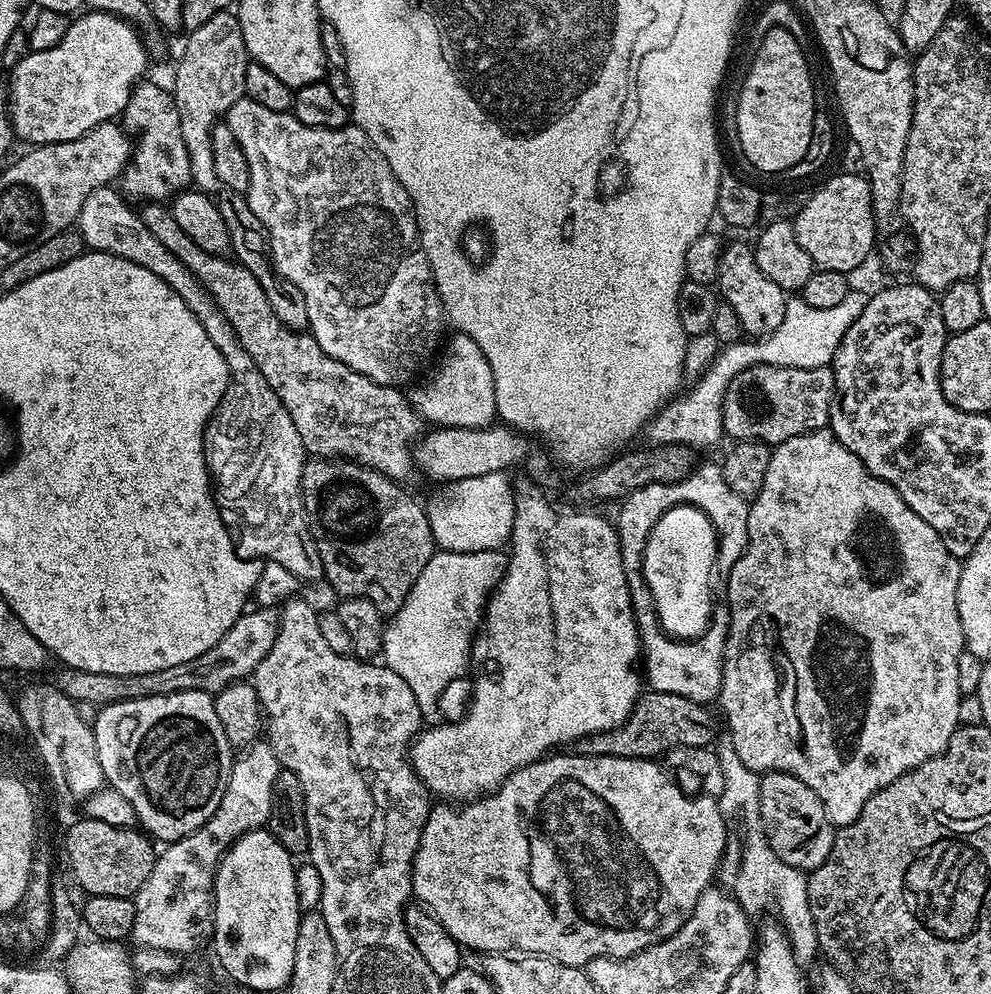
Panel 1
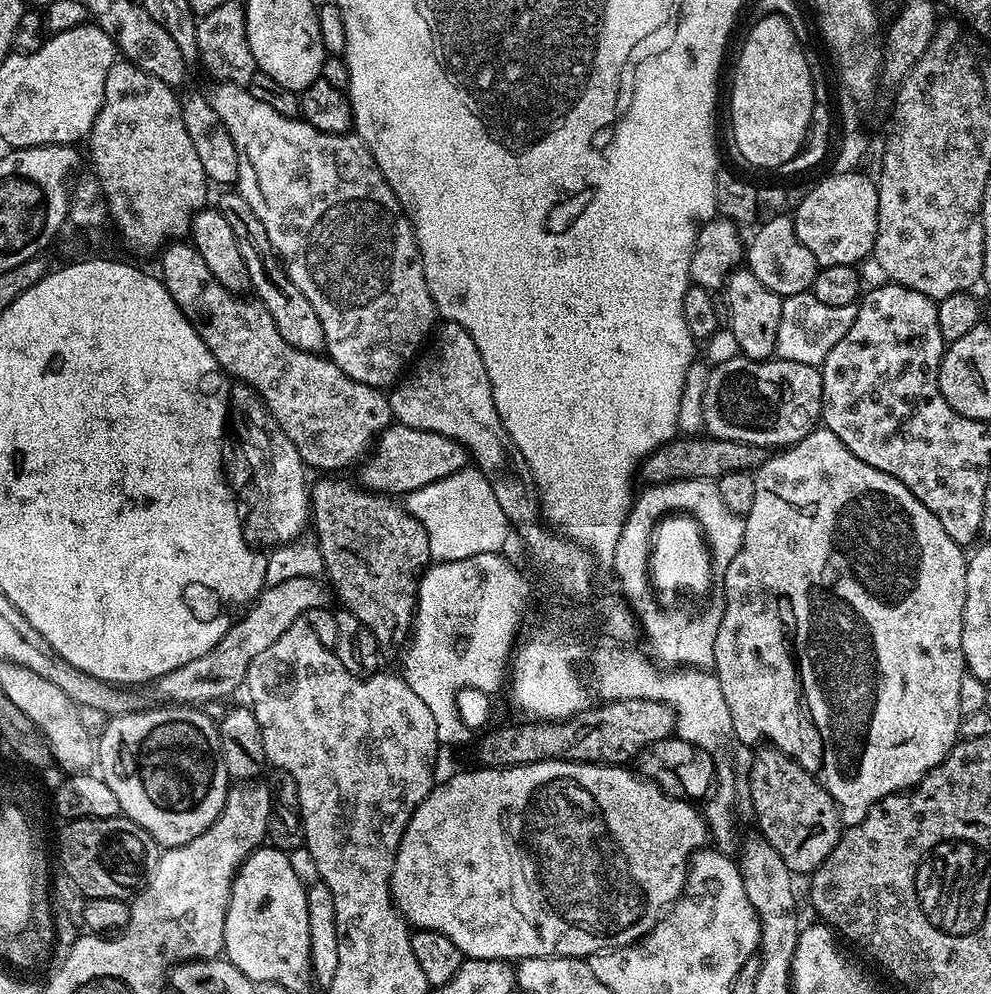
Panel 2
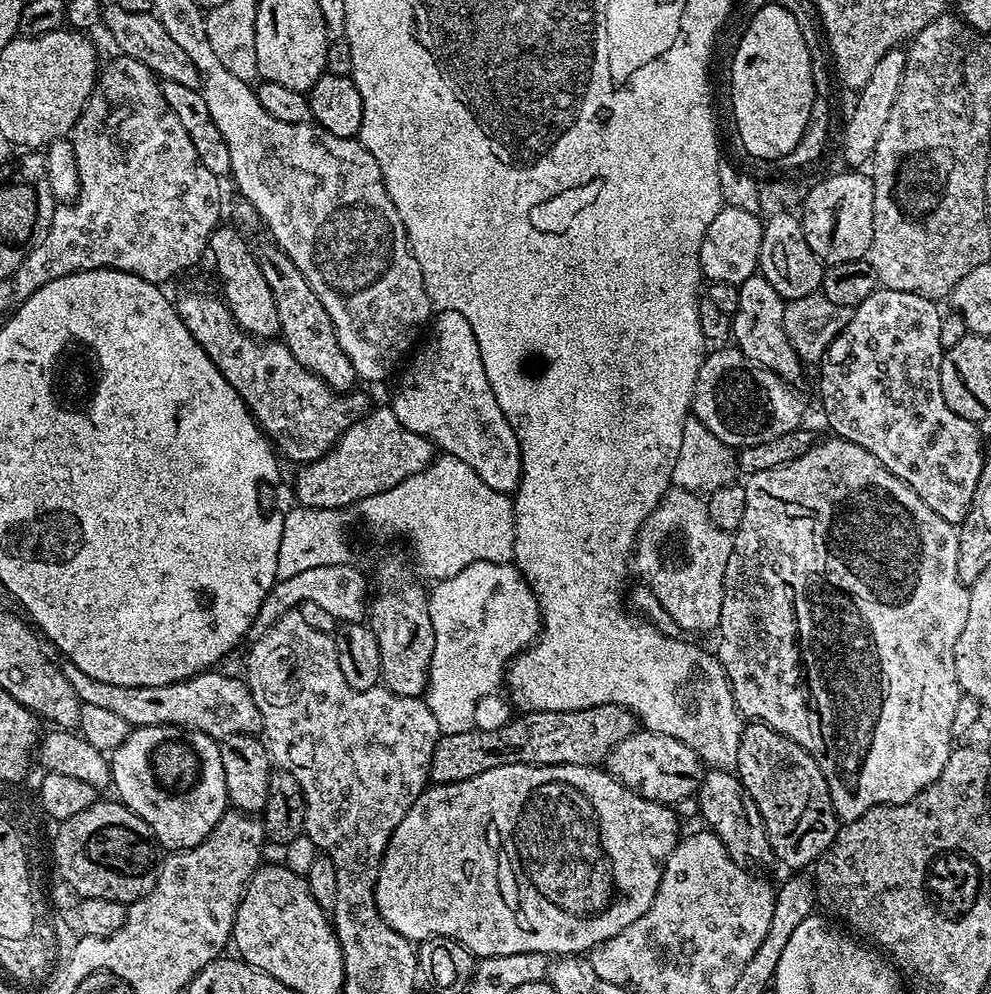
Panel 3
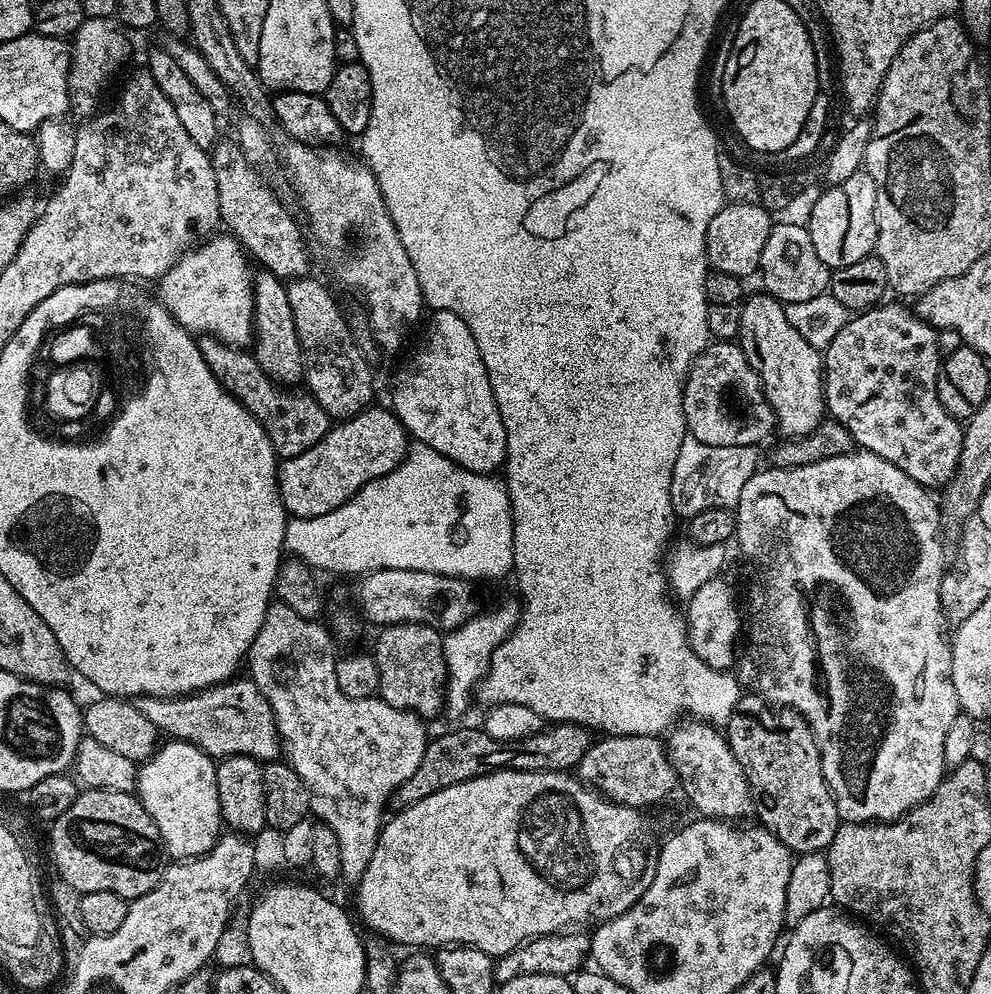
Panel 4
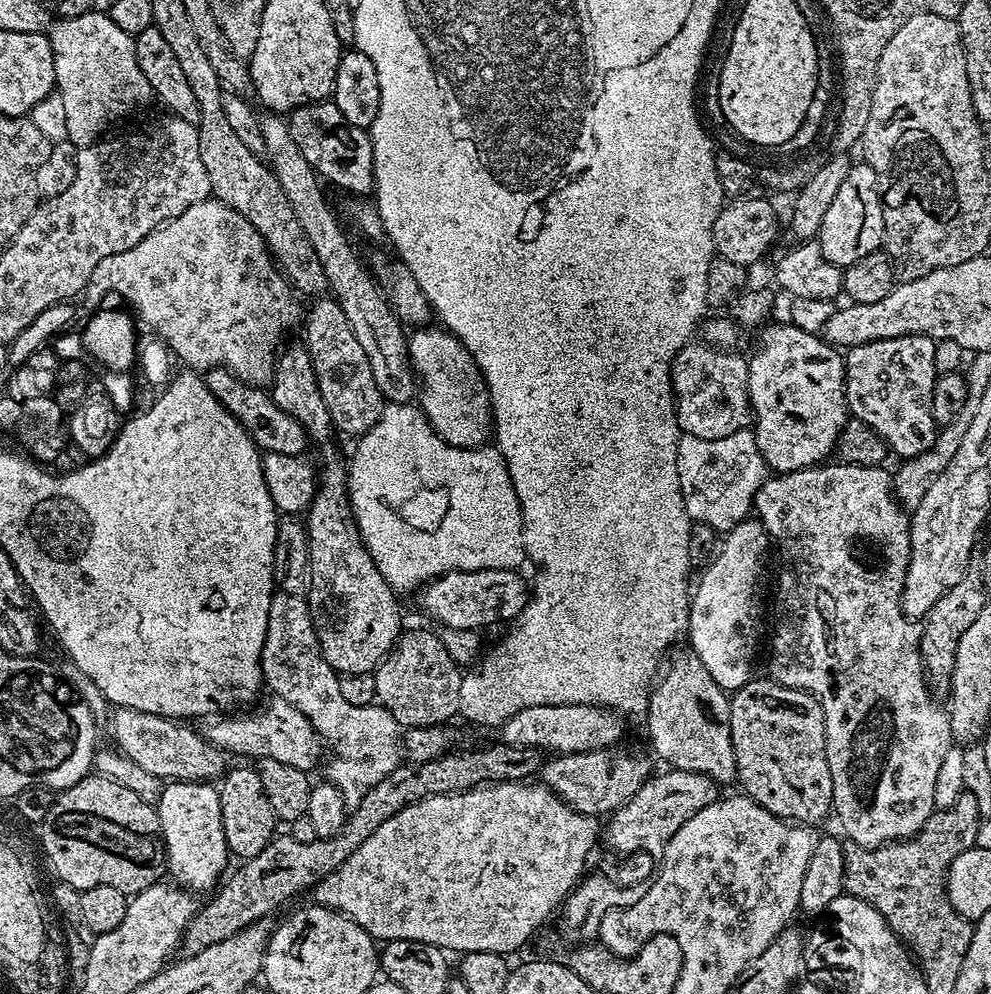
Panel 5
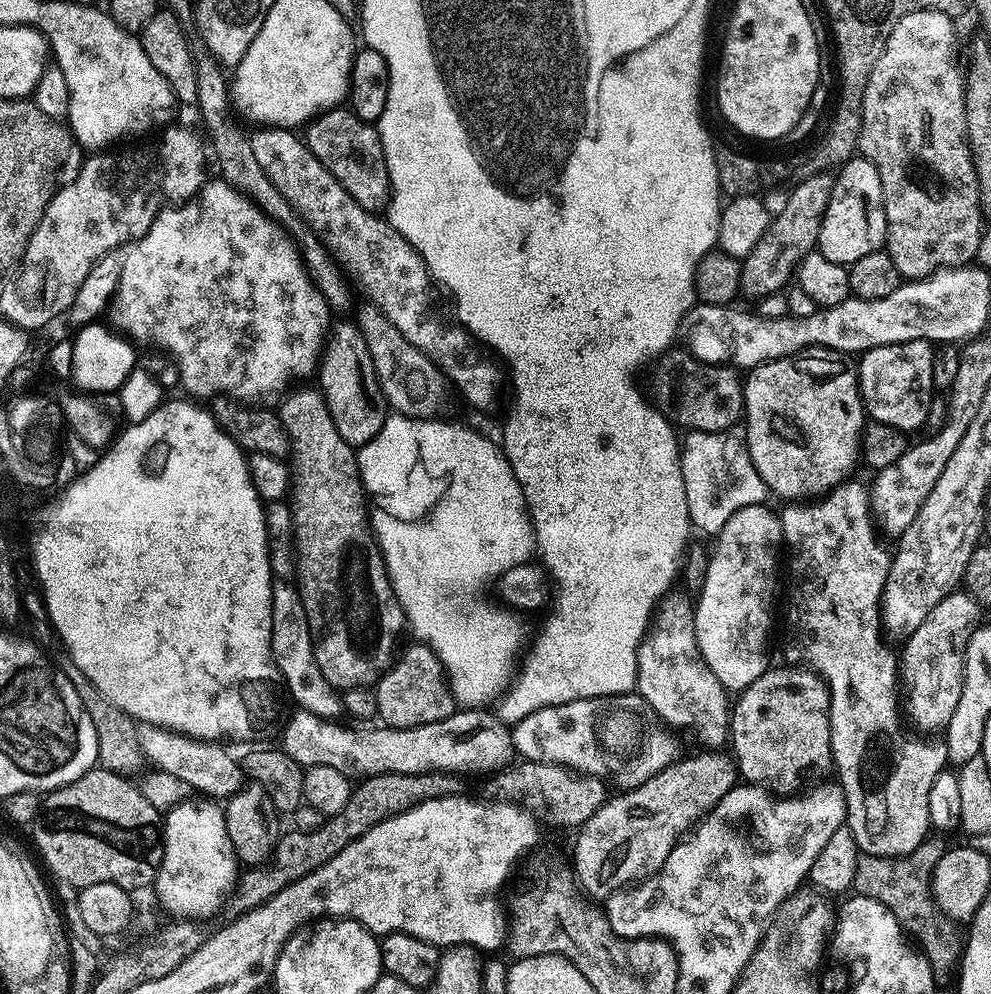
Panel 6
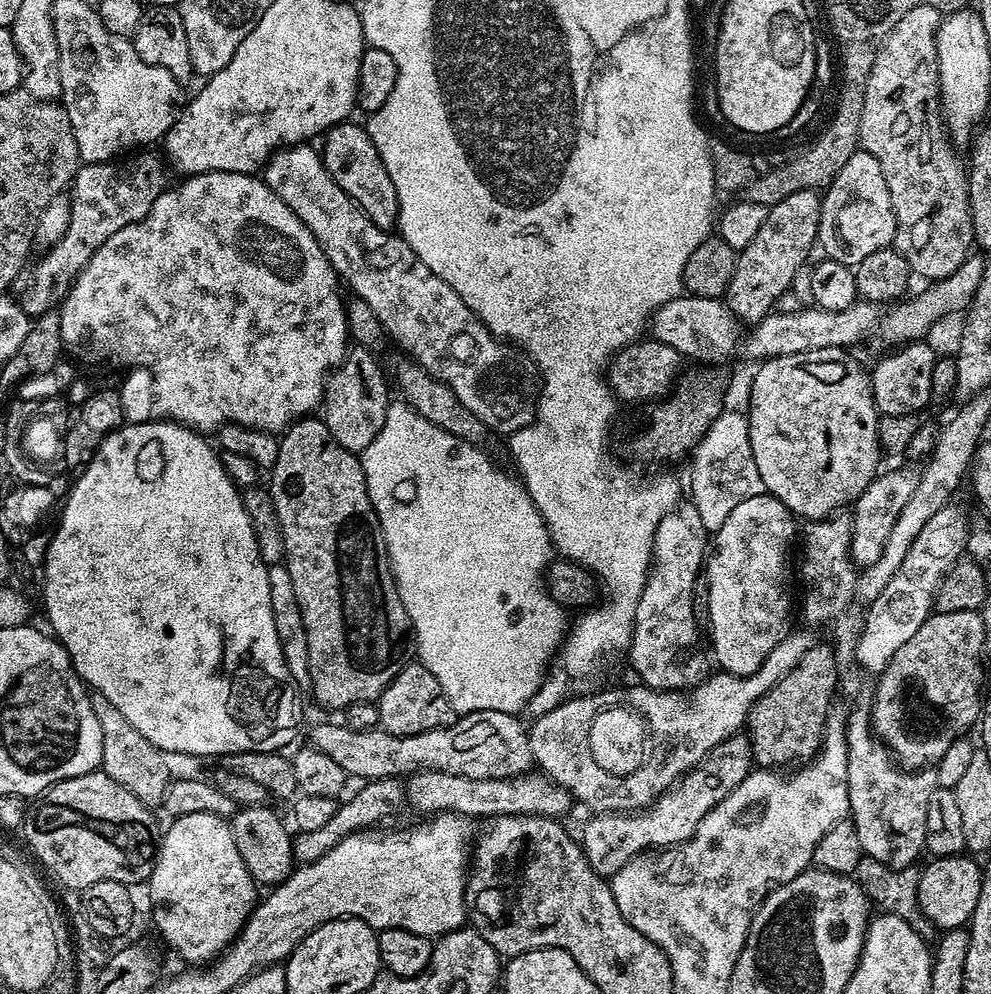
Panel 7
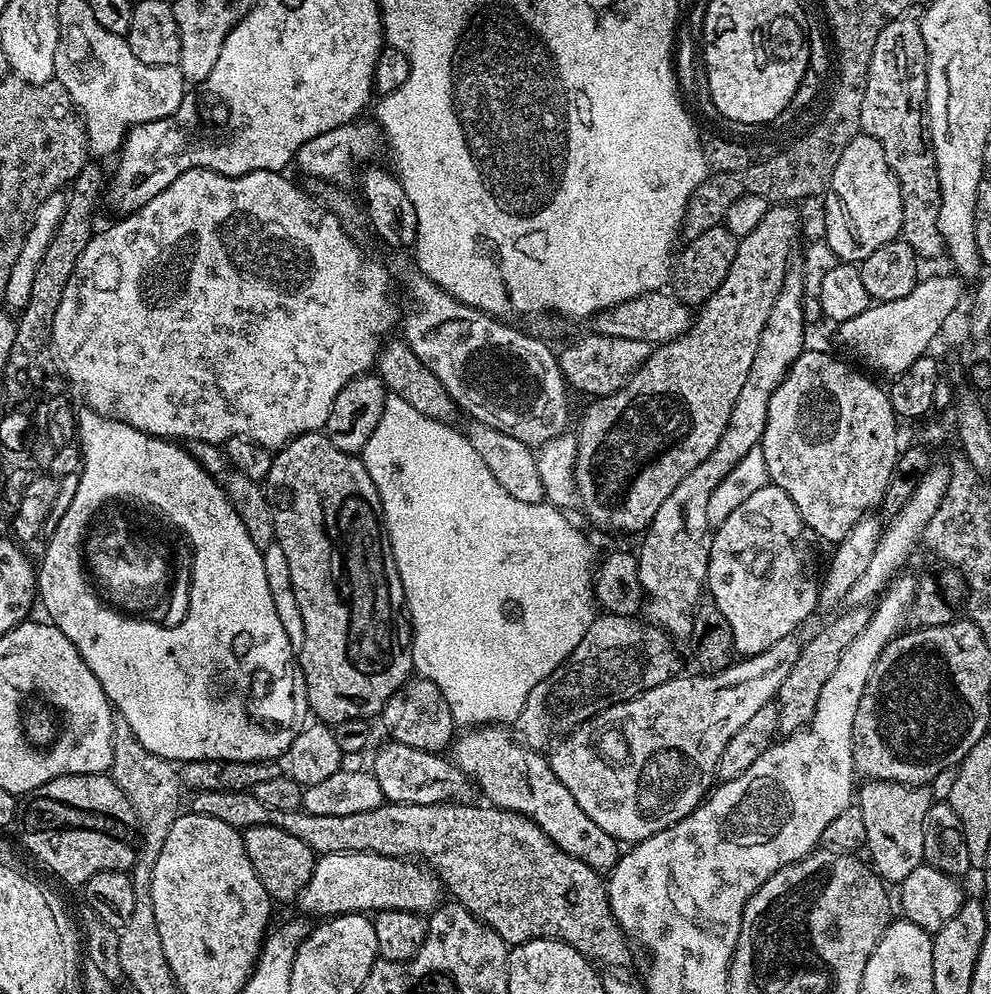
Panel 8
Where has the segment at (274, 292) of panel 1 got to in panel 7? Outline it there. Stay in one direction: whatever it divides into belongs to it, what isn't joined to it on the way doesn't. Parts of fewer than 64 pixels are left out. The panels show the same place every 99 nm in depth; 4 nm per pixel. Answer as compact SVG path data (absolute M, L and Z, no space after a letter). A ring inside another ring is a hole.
M349 347L344 361L337 364L324 381L322 401L324 425L330 430L334 442L338 442L338 446L348 452L363 454L366 446L370 446L370 442L378 438L378 430L382 430L386 422L386 410L390 403L389 381L386 379L385 369L383 372L376 360L379 359L367 348Z

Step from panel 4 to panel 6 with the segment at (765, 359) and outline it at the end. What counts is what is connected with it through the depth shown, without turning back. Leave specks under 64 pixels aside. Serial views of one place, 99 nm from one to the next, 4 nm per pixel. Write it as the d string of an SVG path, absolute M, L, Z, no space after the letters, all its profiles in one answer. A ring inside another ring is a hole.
M805 348L803 352L795 352L793 356L784 356L780 360L771 360L765 364L751 369L743 381L744 389L744 410L742 413L743 423L748 423L748 432L746 431L746 443L748 453L754 462L754 470L762 478L762 482L767 486L769 493L773 497L781 496L784 502L804 502L809 498L820 498L845 483L853 475L856 468L856 460L861 459L860 437L864 434L864 425L866 423L866 413L864 410L864 400L860 397L860 377L855 363L852 364L847 355L843 352L836 352L832 348Z

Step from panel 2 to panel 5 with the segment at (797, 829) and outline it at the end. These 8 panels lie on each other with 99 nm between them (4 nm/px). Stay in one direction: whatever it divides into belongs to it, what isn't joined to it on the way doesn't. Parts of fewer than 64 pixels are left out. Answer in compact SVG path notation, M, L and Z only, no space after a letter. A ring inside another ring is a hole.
M753 678L730 696L730 734L734 742L738 784L754 802L780 820L816 826L833 811L830 762L826 758L826 726L819 699L801 688L782 686L777 680Z

